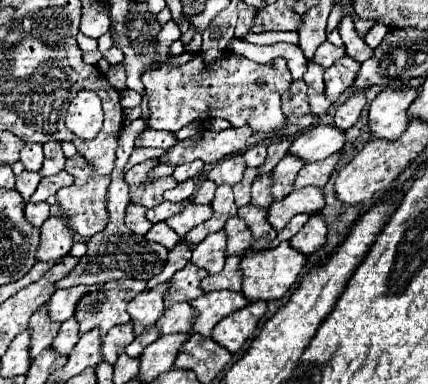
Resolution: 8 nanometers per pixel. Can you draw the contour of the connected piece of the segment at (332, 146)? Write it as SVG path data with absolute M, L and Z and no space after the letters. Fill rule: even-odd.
M316 125L304 131L294 145L290 147L292 155L298 155L306 163L320 161L330 157L332 153L338 153L344 147L344 131L338 127L328 127L328 125Z

